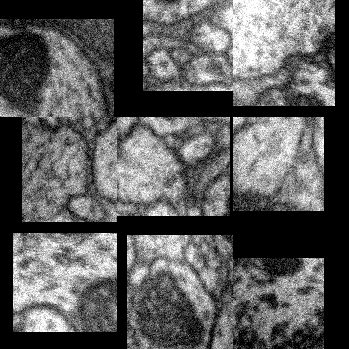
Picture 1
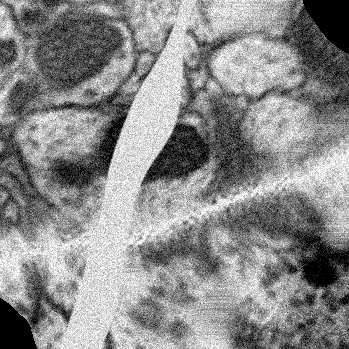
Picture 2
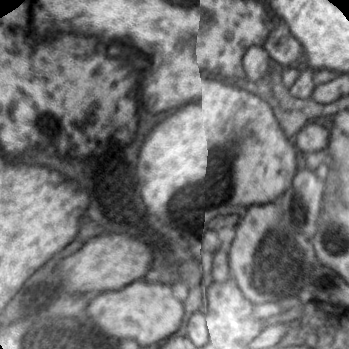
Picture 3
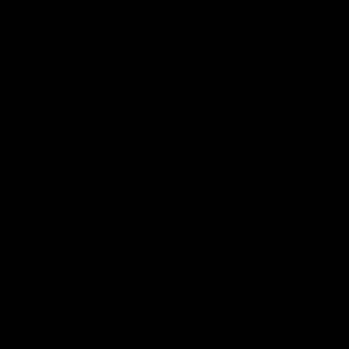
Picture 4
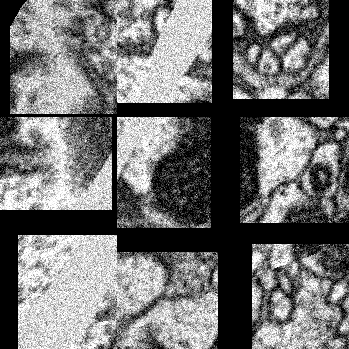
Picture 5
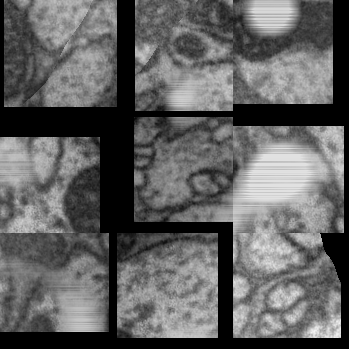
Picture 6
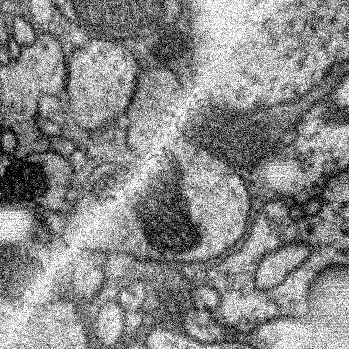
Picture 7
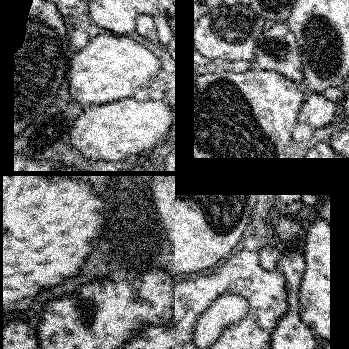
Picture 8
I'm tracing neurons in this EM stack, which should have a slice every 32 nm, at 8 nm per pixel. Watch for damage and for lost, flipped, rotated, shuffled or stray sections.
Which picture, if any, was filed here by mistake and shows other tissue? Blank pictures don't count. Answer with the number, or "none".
none

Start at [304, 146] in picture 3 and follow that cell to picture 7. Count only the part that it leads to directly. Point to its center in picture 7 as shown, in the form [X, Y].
[88, 272]

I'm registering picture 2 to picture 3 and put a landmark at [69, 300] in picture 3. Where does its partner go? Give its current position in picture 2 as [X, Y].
[311, 96]

